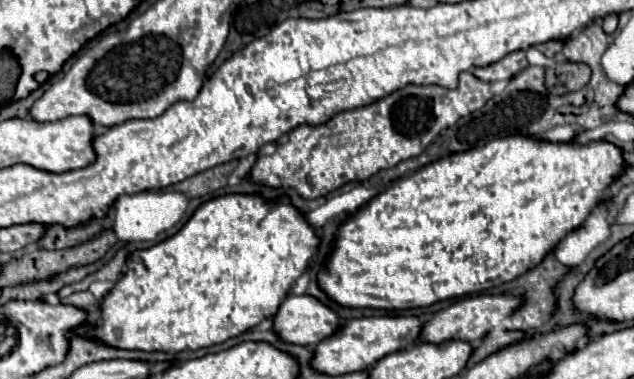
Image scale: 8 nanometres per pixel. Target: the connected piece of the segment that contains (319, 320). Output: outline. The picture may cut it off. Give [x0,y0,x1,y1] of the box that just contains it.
[274,295,342,347]

